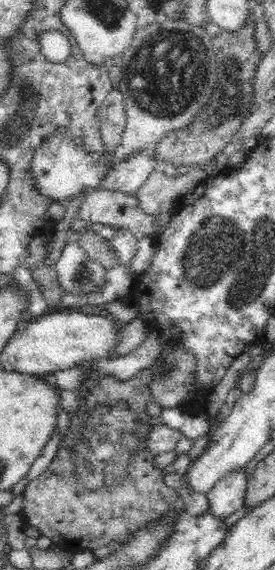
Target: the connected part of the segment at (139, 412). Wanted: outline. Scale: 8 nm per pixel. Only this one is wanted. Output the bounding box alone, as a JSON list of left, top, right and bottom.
[20,354,183,554]

